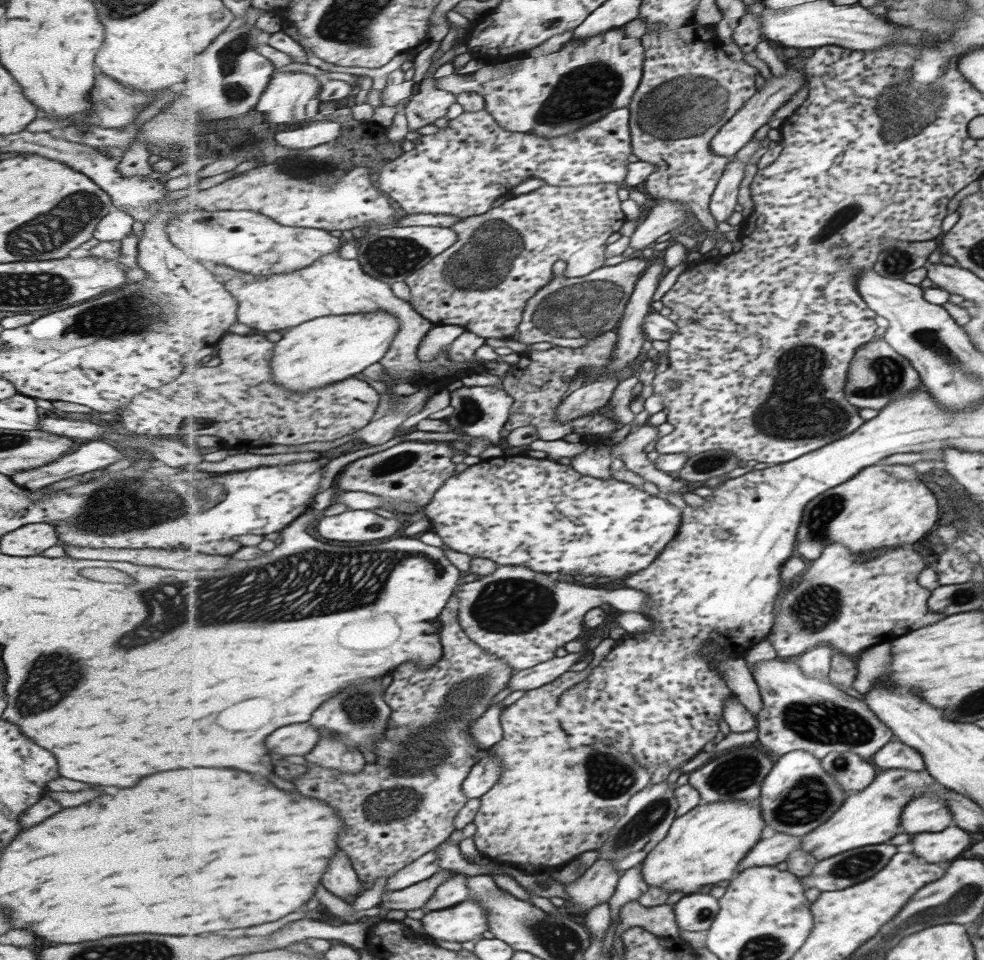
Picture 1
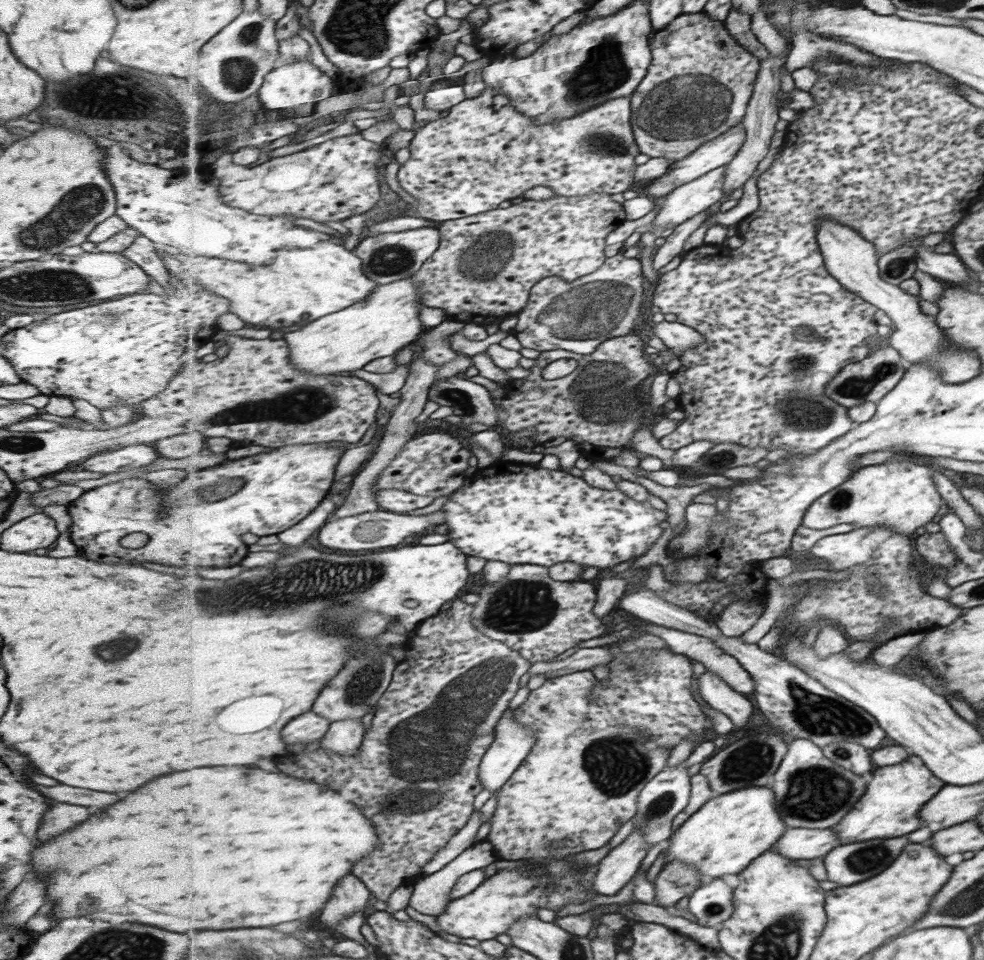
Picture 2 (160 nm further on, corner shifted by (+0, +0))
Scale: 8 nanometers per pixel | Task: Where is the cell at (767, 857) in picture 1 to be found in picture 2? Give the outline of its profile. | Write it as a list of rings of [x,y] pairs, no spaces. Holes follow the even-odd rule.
[[[789,827],[782,840],[775,845],[780,854],[793,860],[824,858],[839,845],[835,827],[824,829]]]

